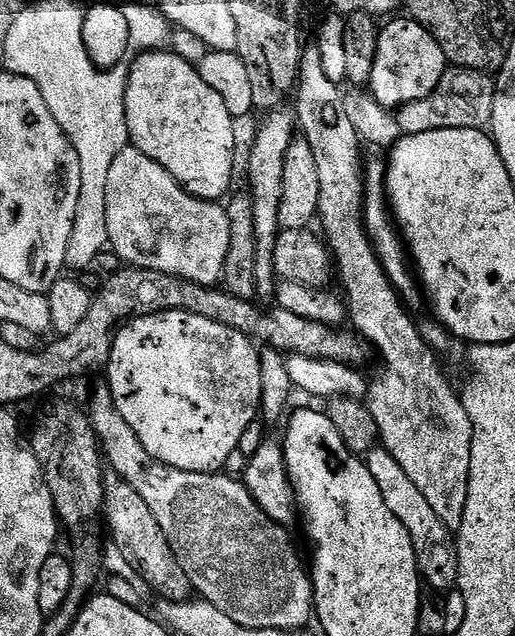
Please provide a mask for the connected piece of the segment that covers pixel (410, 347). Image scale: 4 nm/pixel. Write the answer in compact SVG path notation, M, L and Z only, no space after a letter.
M308 47L299 63L299 101L293 104L293 111L298 131L309 142L317 162L320 178L317 224L323 227L322 239L337 265L338 279L339 276L343 279L347 291L345 312L349 324L351 320L350 327L374 351L376 348L383 359L383 369L375 381L370 381L365 403L373 414L382 447L397 458L401 470L425 494L425 502L445 522L448 533L455 534L469 498L473 426L462 395L439 369L440 357L424 342L420 325L411 321L412 313L399 299L367 237L363 211L365 160L359 157L361 139L345 114L340 95L340 85L329 81L324 73L318 49Z

